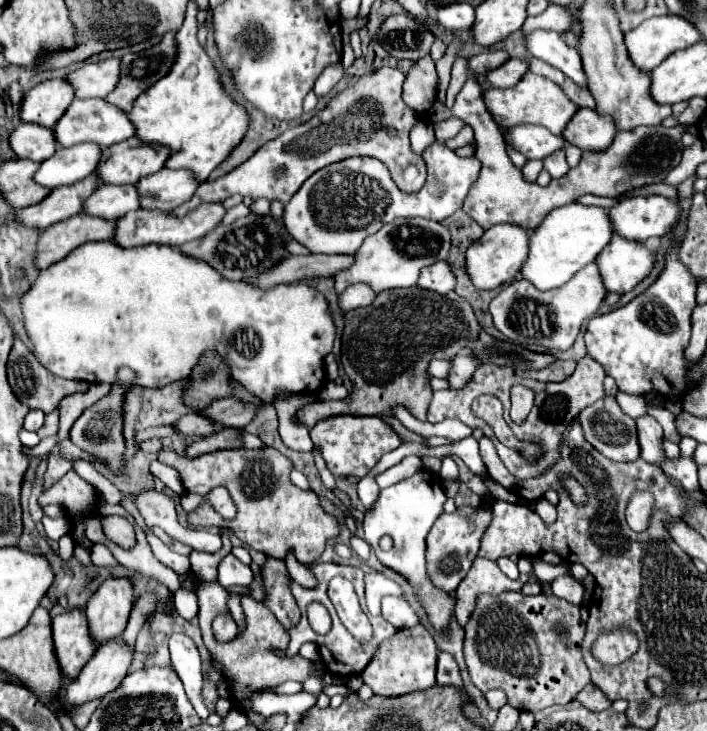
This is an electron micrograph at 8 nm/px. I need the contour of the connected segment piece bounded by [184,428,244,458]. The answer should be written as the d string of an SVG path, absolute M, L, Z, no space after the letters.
M224 428L208 438L200 438L192 444L186 446L186 458L196 458L208 452L216 452L216 450L234 450L234 448L242 448L242 430L238 428Z

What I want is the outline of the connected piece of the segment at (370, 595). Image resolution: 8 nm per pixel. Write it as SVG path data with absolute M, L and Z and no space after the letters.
M380 572L366 574L366 600L368 600L368 606L372 606L372 602L374 602L374 606L378 606L378 614L381 614L380 604L382 596L384 596L384 592L380 592L380 590L386 590L386 594L396 594L396 582L386 578Z

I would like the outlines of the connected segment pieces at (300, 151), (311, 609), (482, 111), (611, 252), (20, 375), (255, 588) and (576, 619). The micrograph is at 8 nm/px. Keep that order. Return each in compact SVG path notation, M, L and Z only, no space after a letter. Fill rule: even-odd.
M380 68L374 74L366 74L356 84L336 94L328 104L328 108L318 112L312 120L296 128L290 128L282 136L266 142L262 148L254 152L252 158L236 166L232 172L216 180L202 182L196 188L194 198L190 198L184 206L178 206L170 214L184 216L204 202L222 202L238 192L242 196L250 196L252 200L266 198L270 202L280 200L282 204L286 204L298 192L298 188L308 176L348 156L370 156L382 160L390 170L396 186L400 186L400 190L404 192L414 194L416 190L420 190L420 186L424 186L426 162L410 148L408 132L420 116L404 104L402 84L404 84L404 74L396 68ZM386 126L394 126L398 130L398 136L390 138L386 134ZM278 166L286 166L288 172L284 174L284 178L274 180L272 172Z
M322 604L308 606L308 621L316 632L328 632L332 625L330 614Z
M468 78L464 88L456 96L456 104L447 108L439 101L435 101L429 111L429 118L434 123L439 120L457 117L468 122L476 134L476 158L482 162L480 178L472 186L466 202L464 212L472 216L484 230L494 224L518 224L526 230L534 228L540 218L544 218L550 210L560 208L564 204L576 202L582 194L596 194L596 196L622 196L624 192L644 186L644 184L658 184L674 166L680 164L684 144L682 134L688 132L688 124L680 124L674 128L664 126L638 126L636 130L620 130L616 132L612 144L602 152L584 152L582 160L576 168L568 170L564 178L550 180L548 186L538 186L536 182L526 182L522 178L520 168L516 168L508 154L500 134L500 128L494 124L492 116L488 114L482 102L482 86L476 78Z
M614 236L608 248L604 248L596 266L600 266L600 278L604 278L604 288L608 292L624 294L632 290L640 280L644 280L654 264L654 256L640 242L630 242Z
M16 340L14 346L12 346L12 350L10 350L10 358L8 358L8 382L10 382L10 388L12 388L12 392L16 394L16 398L20 402L24 402L30 408L40 408L46 414L52 412L64 396L88 390L88 382L76 382L76 380L66 380L66 378L52 376L48 370L44 370L44 366L32 356L32 352L20 340Z
M254 566L252 568L254 570L254 582L250 584L250 596L254 598L254 600L262 600L264 598L264 592L262 592L262 582L260 582L260 566Z
M520 590L480 594L476 598L476 606L470 620L464 626L464 658L468 664L470 678L482 692L488 692L492 688L504 690L508 696L508 704L518 710L540 712L554 704L564 706L574 700L576 692L580 692L590 682L588 668L584 666L580 654L584 630L586 624L580 620L580 608L570 606L556 596L526 596Z

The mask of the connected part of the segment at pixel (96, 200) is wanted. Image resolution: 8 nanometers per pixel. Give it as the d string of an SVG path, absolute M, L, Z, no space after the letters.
M100 184L82 206L82 214L96 216L104 220L118 220L126 212L138 210L138 192L134 184L114 186L114 184Z

